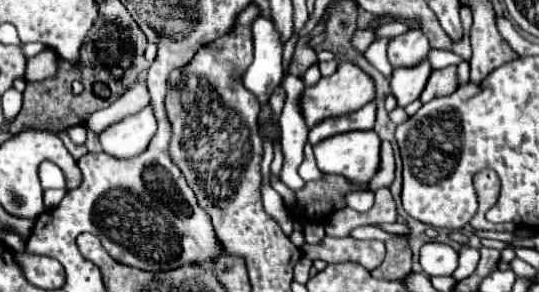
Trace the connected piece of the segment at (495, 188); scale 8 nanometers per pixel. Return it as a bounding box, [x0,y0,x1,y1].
[471,169,515,231]

